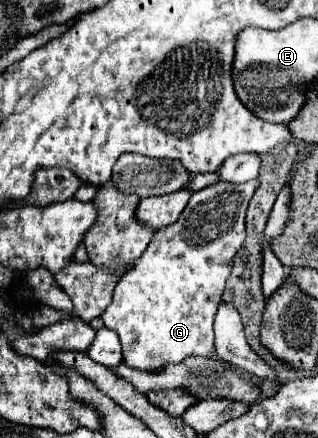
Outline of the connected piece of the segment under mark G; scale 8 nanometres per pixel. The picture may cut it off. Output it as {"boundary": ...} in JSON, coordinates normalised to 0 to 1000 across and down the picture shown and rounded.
{"boundary":[[[799,406],[799,411],[780,411],[767,420],[723,420],[723,416],[686,416],[673,425],[648,425],[623,438],[604,443],[585,479],[572,484],[572,493],[553,502],[553,511],[535,511],[522,521],[503,521],[497,525],[497,539],[484,539],[484,548],[465,557],[459,575],[421,598],[421,607],[409,612],[409,621],[396,621],[396,630],[365,648],[365,662],[358,662],[358,680],[352,680],[352,694],[327,708],[321,717],[321,731],[327,731],[327,744],[358,753],[371,767],[377,767],[377,781],[384,781],[384,808],[390,808],[390,826],[409,831],[409,840],[434,840],[434,845],[484,845],[484,840],[509,840],[522,836],[528,826],[572,826],[585,813],[610,808],[610,813],[642,813],[642,817],[686,817],[679,804],[673,804],[673,758],[667,758],[667,735],[673,735],[673,717],[686,712],[686,699],[698,694],[698,671],[704,671],[704,658],[711,658],[711,639],[730,621],[730,607],[736,607],[736,589],[748,584],[748,575],[761,571],[767,562],[767,548],[774,548],[774,511],[767,511],[767,498],[774,498],[774,475],[811,429],[818,411]]]}

